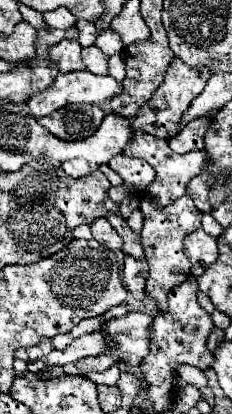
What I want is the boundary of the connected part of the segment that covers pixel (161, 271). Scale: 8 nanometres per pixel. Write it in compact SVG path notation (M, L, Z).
M184 195L182 199L176 199L174 203L170 203L170 207L164 207L164 211L158 211L158 207L154 207L154 203L150 203L148 199L142 199L140 209L144 213L144 229L140 233L142 249L150 265L148 279L146 279L146 295L156 303L160 313L166 313L168 293L180 285L186 277L190 277L190 259L184 253L184 237L200 229L202 213L194 207L188 195Z

